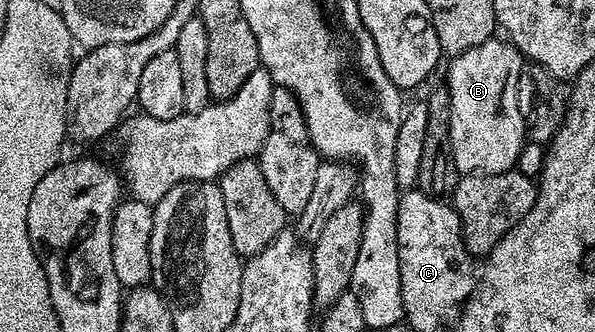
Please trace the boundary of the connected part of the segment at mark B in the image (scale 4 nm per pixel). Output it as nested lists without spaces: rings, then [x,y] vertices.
[[[493,37],[482,45],[474,45],[449,62],[452,64],[448,67],[446,86],[450,97],[450,145],[452,160],[461,176],[497,175],[513,170],[518,153],[526,142],[526,115],[520,112],[520,99],[516,96],[520,87],[520,70],[526,66],[526,60],[511,41],[499,38]]]

